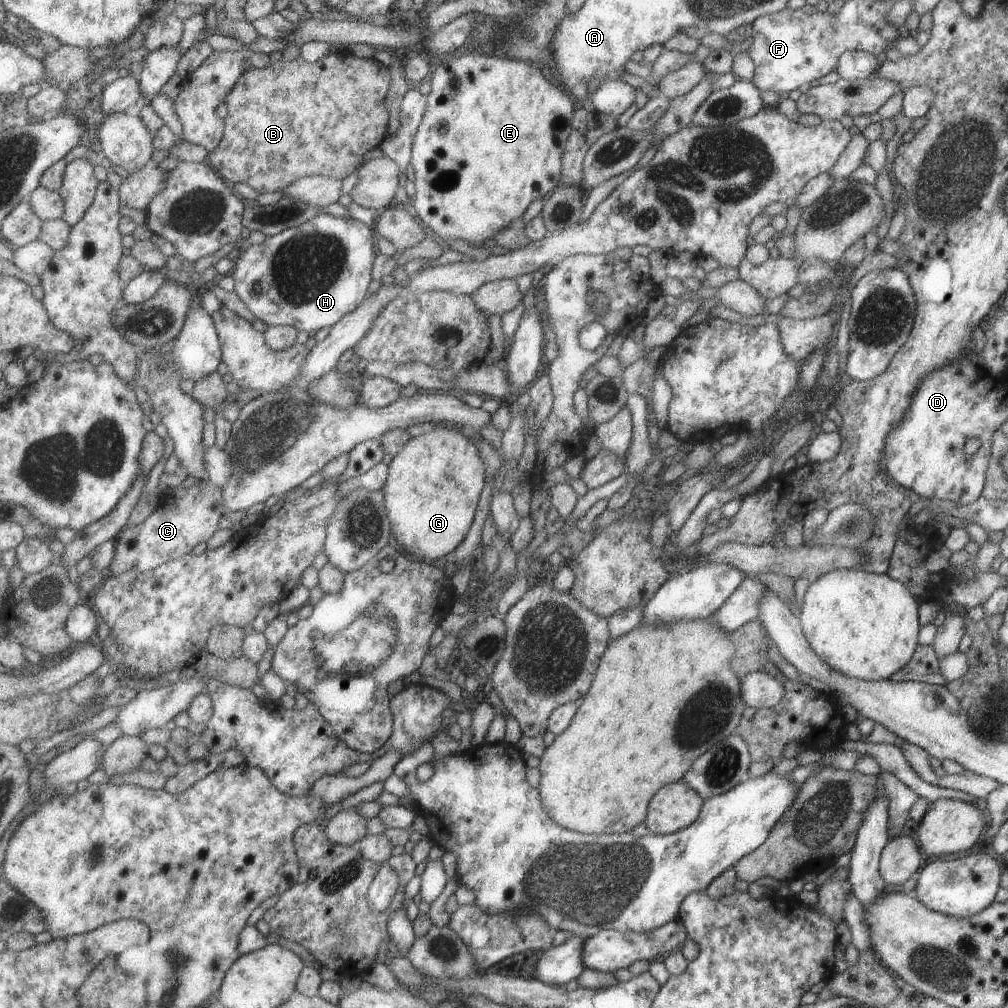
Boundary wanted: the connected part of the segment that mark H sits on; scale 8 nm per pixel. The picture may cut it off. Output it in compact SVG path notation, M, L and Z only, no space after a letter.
M319 214L305 224L273 237L259 245L246 244L236 261L233 276L235 293L257 319L271 326L291 326L299 332L314 334L321 328L332 328L363 304L373 279L373 262L377 258L377 235L370 227L353 218Z

